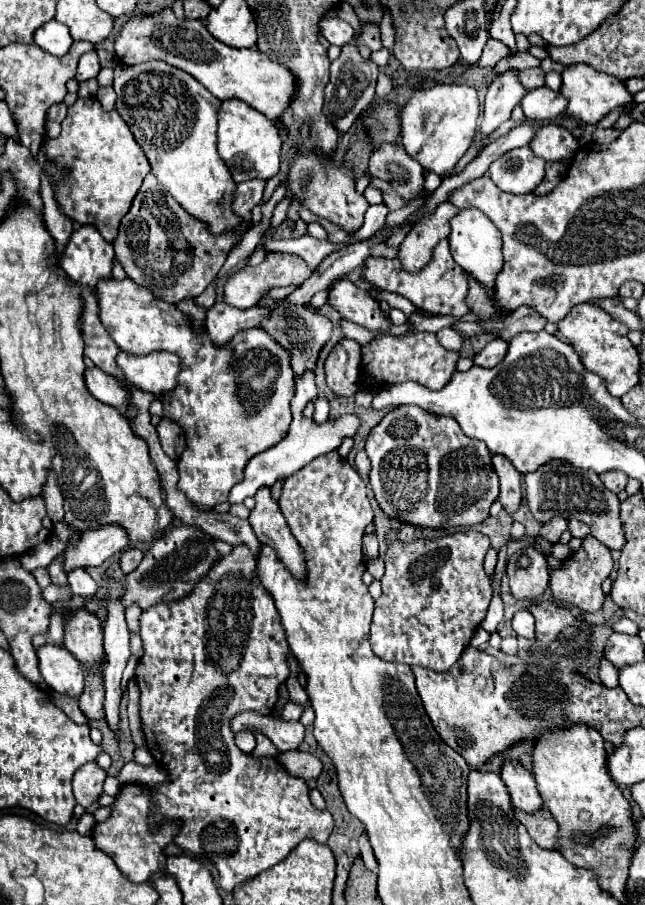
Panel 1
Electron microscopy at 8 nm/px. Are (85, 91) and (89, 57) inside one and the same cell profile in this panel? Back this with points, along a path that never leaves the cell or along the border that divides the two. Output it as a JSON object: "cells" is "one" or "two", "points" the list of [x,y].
{"cells":"two","points":[[79,83],[93,78],[97,78]]}

